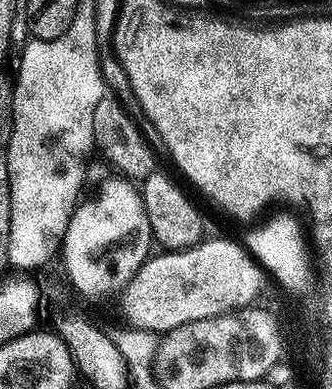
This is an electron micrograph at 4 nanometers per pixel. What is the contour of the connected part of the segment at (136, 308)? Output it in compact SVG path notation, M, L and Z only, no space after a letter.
M204 239L197 245L192 245L189 249L180 249L178 251L163 251L160 252L160 257L156 255L148 256L147 261L137 271L137 275L133 275L133 279L130 283L123 288L121 294L121 300L123 300L123 313L136 325L139 329L148 329L146 332L151 335L162 335L168 332L170 329L176 329L187 323L193 323L194 321L200 321L201 319L209 319L210 317L225 317L234 314L236 311L246 309L254 306L255 301L263 293L263 280L265 281L265 274L258 261L247 252L246 248L238 240L235 241L210 241L210 239Z

